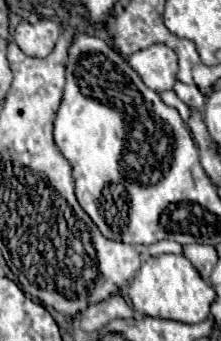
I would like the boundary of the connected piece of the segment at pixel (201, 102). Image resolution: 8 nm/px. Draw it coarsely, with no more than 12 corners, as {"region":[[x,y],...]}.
{"region":[[177,82],[173,90],[187,106],[203,110],[205,96],[197,86]]}

